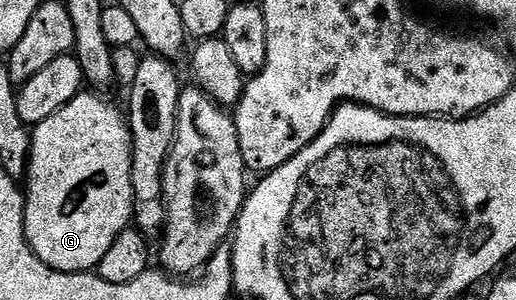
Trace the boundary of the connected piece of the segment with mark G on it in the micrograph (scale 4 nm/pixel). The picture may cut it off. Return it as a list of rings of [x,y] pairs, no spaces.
[[[83,92],[56,116],[33,127],[24,193],[26,242],[34,255],[65,274],[97,271],[108,248],[116,244],[134,216],[127,115],[100,95]]]

